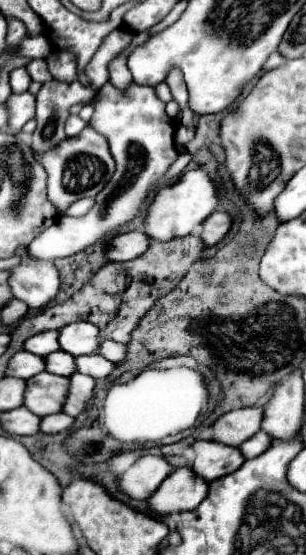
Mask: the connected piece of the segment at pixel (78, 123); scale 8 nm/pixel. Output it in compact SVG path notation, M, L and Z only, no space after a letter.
M71 115L71 117L67 119L67 127L65 127L67 137L77 137L77 135L83 131L83 127L85 127L85 125L87 125L87 123L85 123L85 121L81 121L81 117Z

